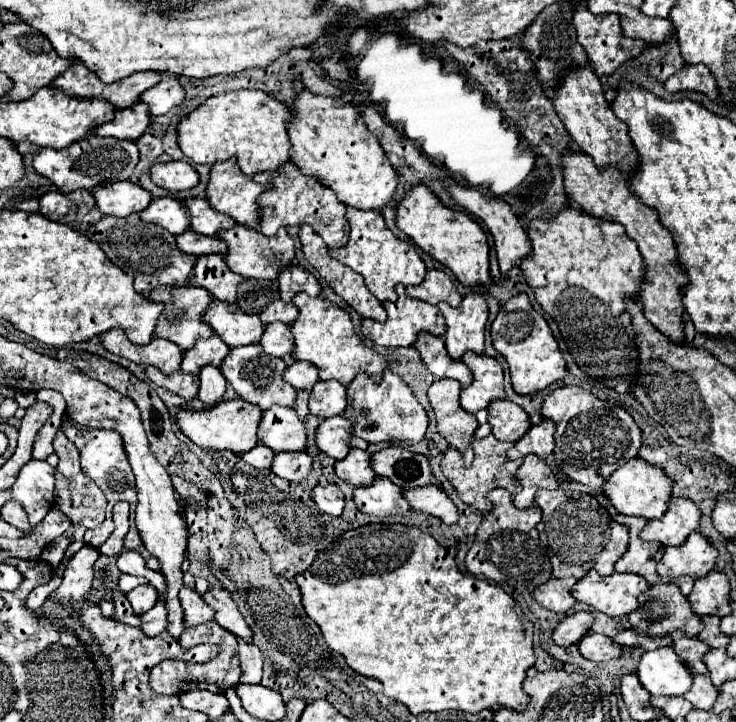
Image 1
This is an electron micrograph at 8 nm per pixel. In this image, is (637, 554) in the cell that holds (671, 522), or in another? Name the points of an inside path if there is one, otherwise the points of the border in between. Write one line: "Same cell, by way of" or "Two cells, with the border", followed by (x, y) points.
Two cells, with the border (649, 520), (648, 524), (644, 527), (644, 530), (640, 533), (640, 537), (644, 541), (661, 543), (665, 546)

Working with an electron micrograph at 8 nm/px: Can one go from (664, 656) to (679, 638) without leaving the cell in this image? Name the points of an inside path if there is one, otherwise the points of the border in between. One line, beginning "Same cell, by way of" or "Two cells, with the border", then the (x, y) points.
Two cells, with the border (673, 646), (680, 659), (684, 661), (694, 676)

